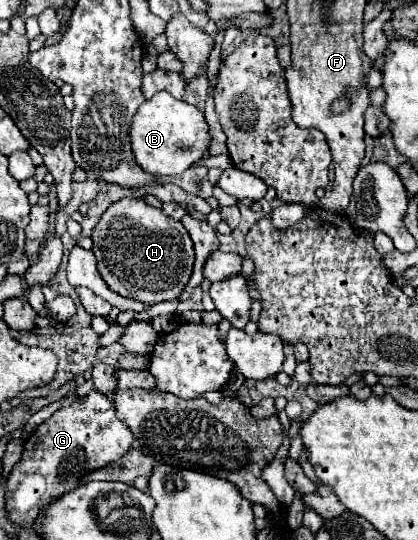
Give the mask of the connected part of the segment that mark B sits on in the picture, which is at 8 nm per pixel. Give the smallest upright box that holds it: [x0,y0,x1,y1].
[130,93,210,175]

